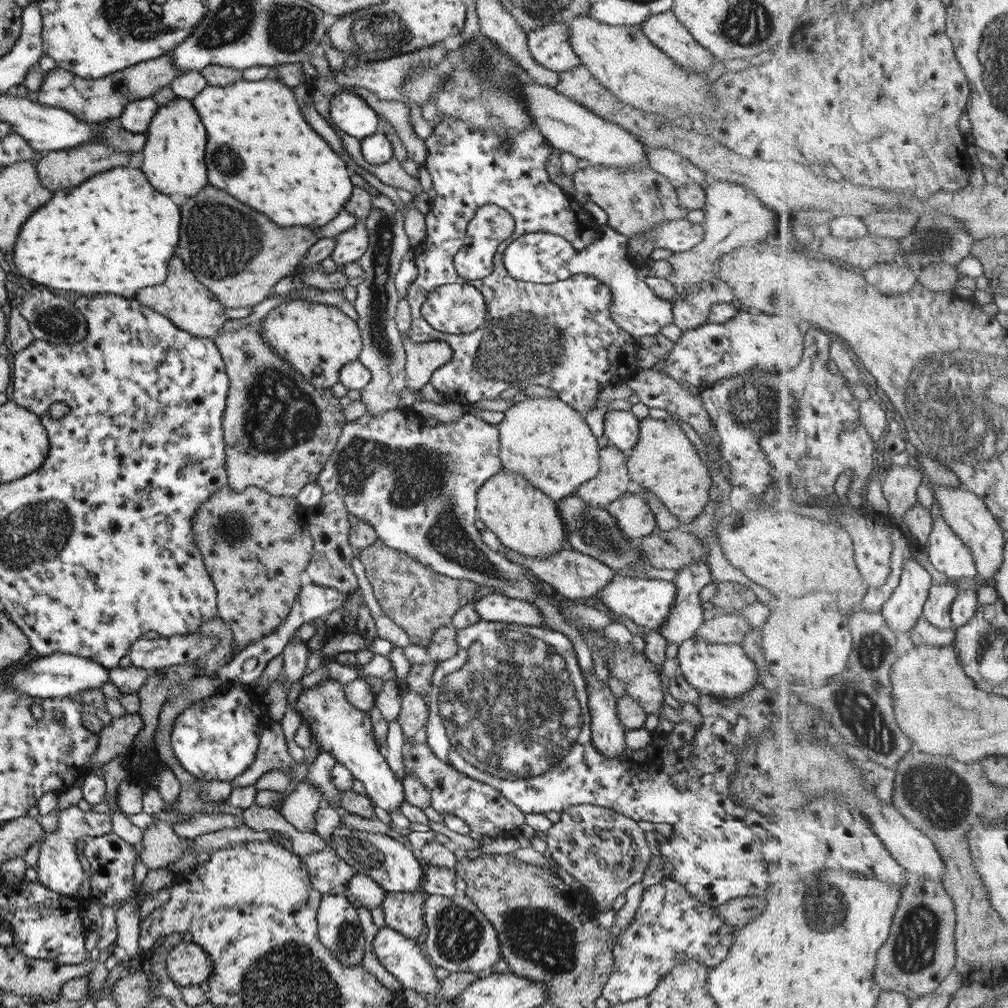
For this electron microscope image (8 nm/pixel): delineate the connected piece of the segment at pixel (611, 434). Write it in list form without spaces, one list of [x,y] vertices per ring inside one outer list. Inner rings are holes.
[[[611,410],[604,414],[602,435],[609,445],[627,452],[638,434],[638,420],[630,411]]]

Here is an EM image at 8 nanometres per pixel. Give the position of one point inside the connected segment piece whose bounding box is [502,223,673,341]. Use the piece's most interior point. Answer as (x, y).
(537, 257)

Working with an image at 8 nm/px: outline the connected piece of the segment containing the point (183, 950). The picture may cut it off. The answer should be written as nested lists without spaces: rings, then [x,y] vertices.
[[[190,941],[177,944],[165,956],[165,970],[175,985],[199,985],[208,979],[213,961]]]

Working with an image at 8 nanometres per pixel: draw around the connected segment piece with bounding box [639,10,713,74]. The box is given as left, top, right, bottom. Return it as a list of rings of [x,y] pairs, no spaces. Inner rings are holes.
[[[669,10],[659,14],[648,16],[640,25],[642,33],[657,47],[664,52],[675,64],[681,66],[690,73],[704,74],[709,68],[709,61],[713,60],[710,52],[699,46],[685,27],[675,18]]]

